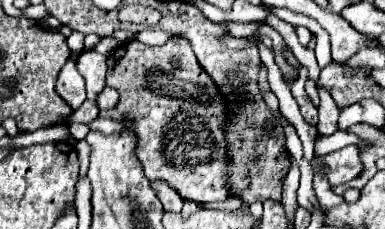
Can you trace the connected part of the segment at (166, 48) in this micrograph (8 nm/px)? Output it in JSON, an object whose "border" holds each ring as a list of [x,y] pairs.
{"border":[[[172,38],[164,46],[144,46],[138,40],[130,42],[114,54],[106,86],[110,88],[104,88],[96,98],[102,110],[100,116],[114,120],[128,116],[134,120],[132,130],[138,136],[136,154],[140,156],[148,180],[172,184],[184,200],[214,202],[228,198],[228,162],[222,130],[226,104],[216,84],[196,62],[188,40]]]}

